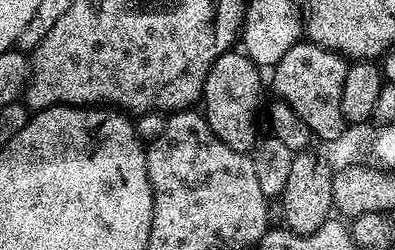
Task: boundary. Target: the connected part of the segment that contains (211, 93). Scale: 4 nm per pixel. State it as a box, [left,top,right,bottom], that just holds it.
[200,49,263,152]

